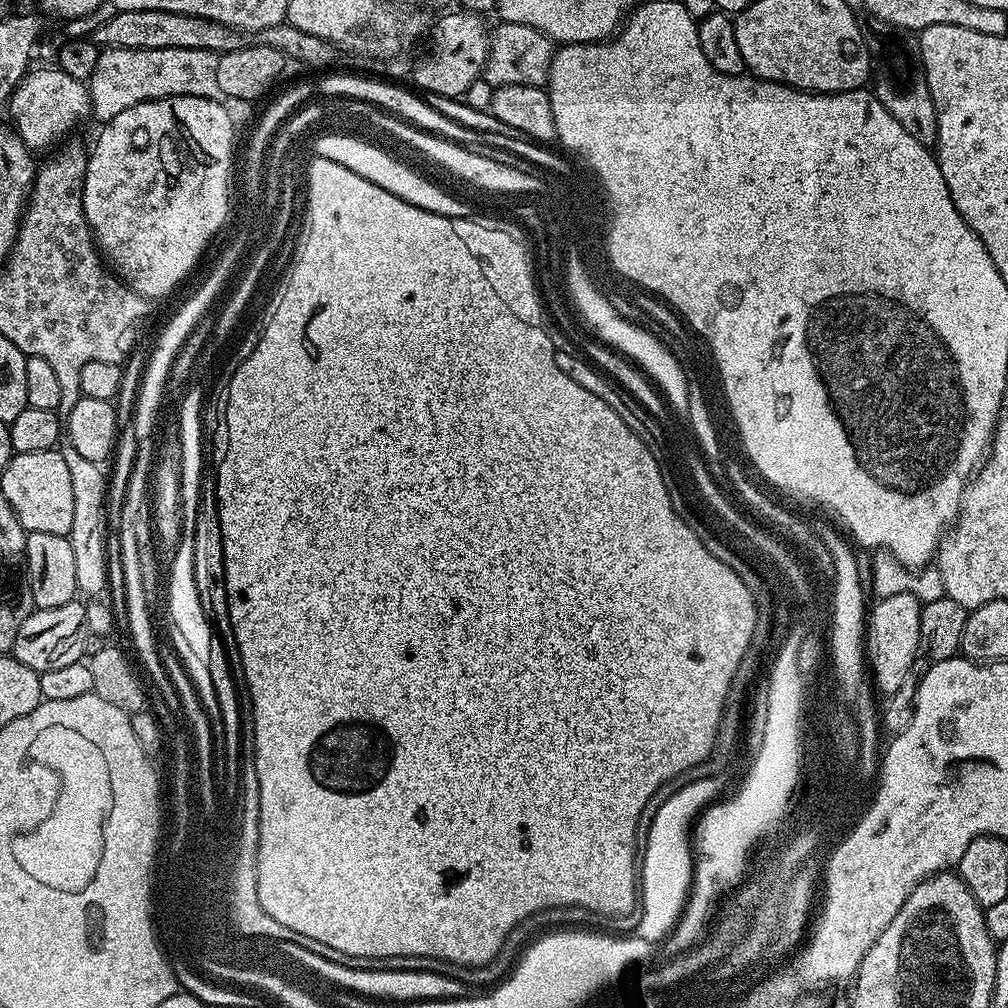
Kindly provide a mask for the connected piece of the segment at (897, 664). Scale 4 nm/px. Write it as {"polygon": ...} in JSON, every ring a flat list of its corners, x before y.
{"polygon":[[894,594,890,598,871,605,866,616,866,635,864,647,866,659,870,665,872,683,880,694,891,694,902,686,906,674,910,674,910,666,921,655,920,651,920,609,921,601,906,594]]}

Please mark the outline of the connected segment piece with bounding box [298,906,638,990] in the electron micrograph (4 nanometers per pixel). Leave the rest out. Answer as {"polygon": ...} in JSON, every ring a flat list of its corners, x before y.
{"polygon":[[554,906,541,912,530,914,518,926,510,930,510,934,504,939,500,947,500,953,486,966,479,968,461,968,454,962,446,962,438,958,426,958,425,956,387,956,386,958,370,958,369,956,355,956,354,954,342,954,342,950,334,950,334,946,326,946,322,942,314,942,314,938,299,937,300,943,306,950,327,958,332,964,346,966,346,970,366,970,367,972,433,972,442,978,450,978,462,986,468,984,476,990,484,990,489,986,500,984,512,972,514,965,520,959,522,953,529,945,536,940,542,939,552,933,575,930,587,933,603,933,605,936,619,937,621,934,628,934,637,927,638,920,635,915,625,914,622,916,607,916,601,912,587,912,582,906]]}

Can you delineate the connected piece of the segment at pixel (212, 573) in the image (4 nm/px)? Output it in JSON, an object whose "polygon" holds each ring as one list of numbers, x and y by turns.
{"polygon":[[212,470,203,473,203,480,200,484,197,526,193,542,194,582,198,586,200,601,204,603,204,610,208,613,211,623,214,625,215,635,220,643,223,644,224,653,228,655,228,664,232,668,233,678,237,682,243,681,242,658,238,654,238,642,234,638,234,630,230,626,230,614,228,613,226,582,224,581,224,559,222,558,222,530,220,529,218,510,216,509,216,474]]}

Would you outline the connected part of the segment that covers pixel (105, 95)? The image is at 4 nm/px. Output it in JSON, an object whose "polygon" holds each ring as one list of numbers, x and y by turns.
{"polygon":[[105,48,90,81,92,116,107,122,127,107,144,100,167,96,194,95,220,100,218,62,220,56,210,50,130,50]]}

